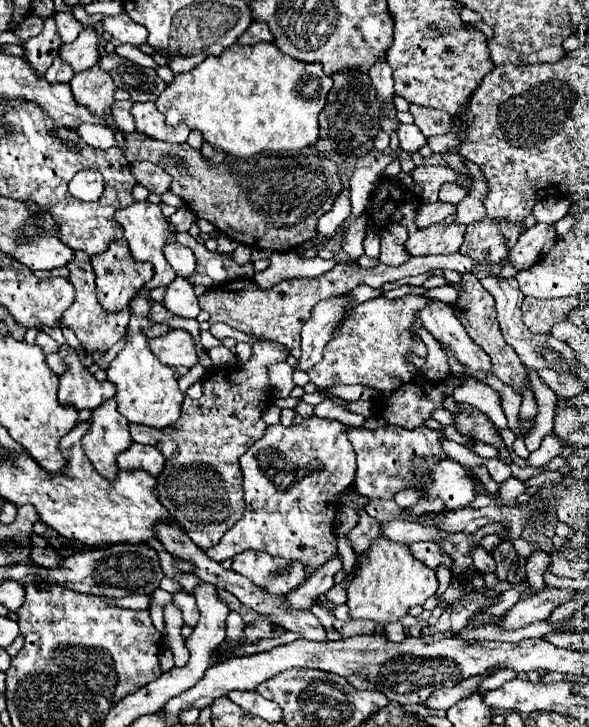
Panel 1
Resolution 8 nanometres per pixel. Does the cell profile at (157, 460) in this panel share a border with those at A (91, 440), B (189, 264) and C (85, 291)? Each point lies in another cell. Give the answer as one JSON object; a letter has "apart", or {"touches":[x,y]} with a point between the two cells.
{"A":{"touches":[120,453]},"B":"apart","C":"apart"}

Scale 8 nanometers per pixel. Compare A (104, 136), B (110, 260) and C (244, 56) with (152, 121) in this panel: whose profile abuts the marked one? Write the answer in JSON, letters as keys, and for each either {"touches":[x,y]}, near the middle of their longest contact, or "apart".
{"A":"apart","B":"apart","C":{"touches":[168,123]}}

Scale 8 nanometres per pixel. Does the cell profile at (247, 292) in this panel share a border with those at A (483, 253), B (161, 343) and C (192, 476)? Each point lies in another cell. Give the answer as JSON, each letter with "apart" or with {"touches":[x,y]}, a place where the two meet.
{"A":{"touches":[469,255]},"B":"apart","C":{"touches":[274,342]}}

